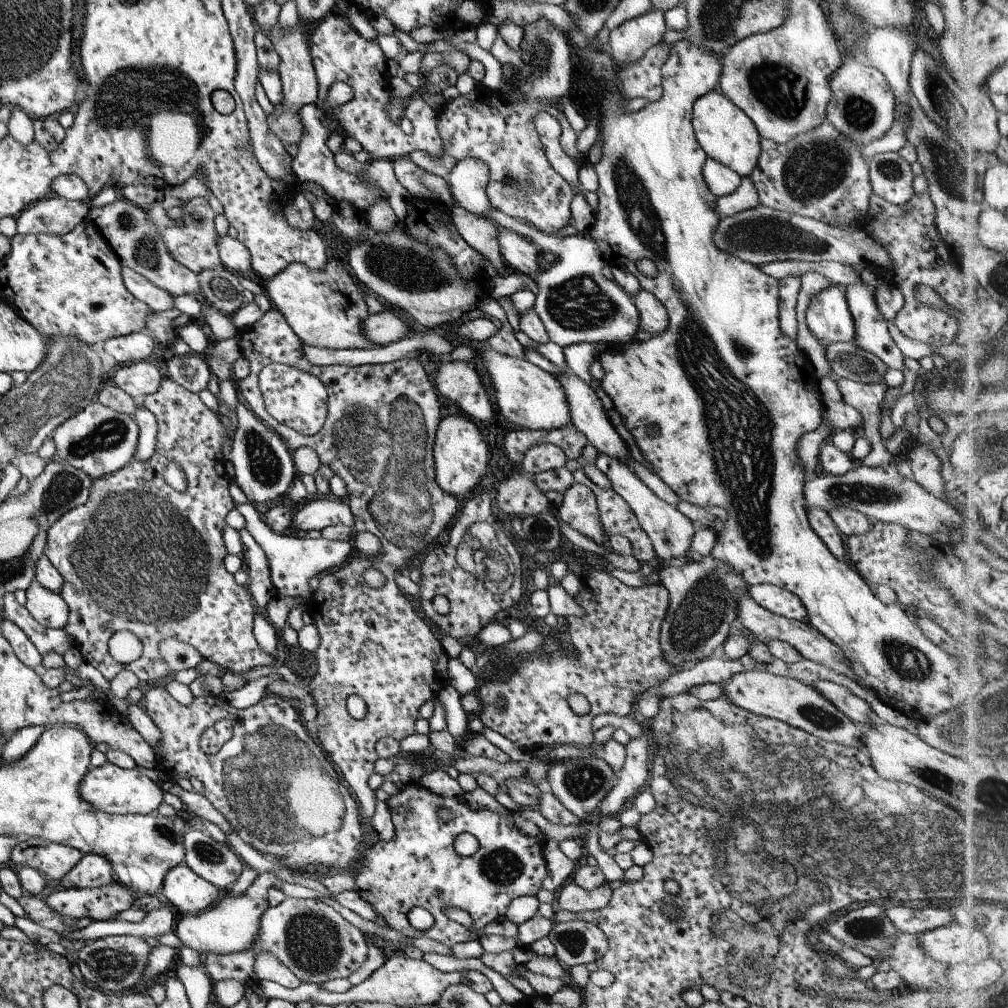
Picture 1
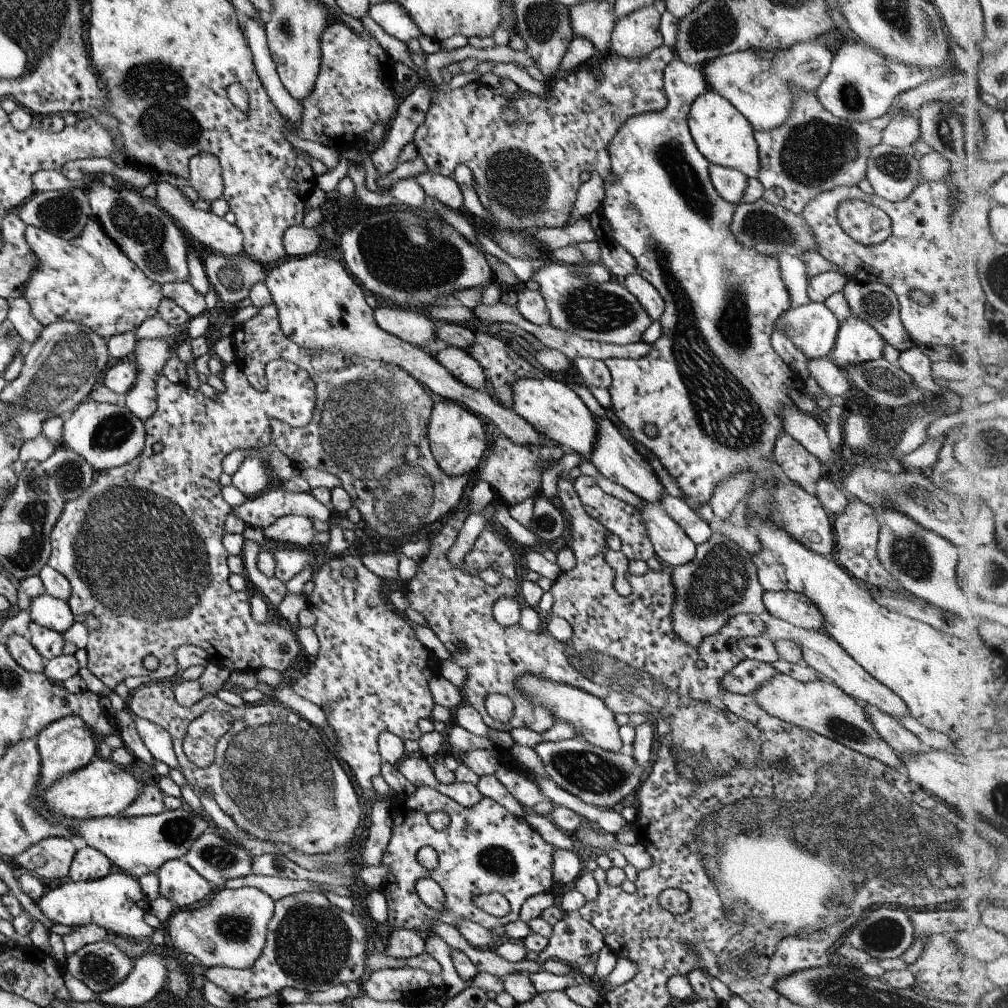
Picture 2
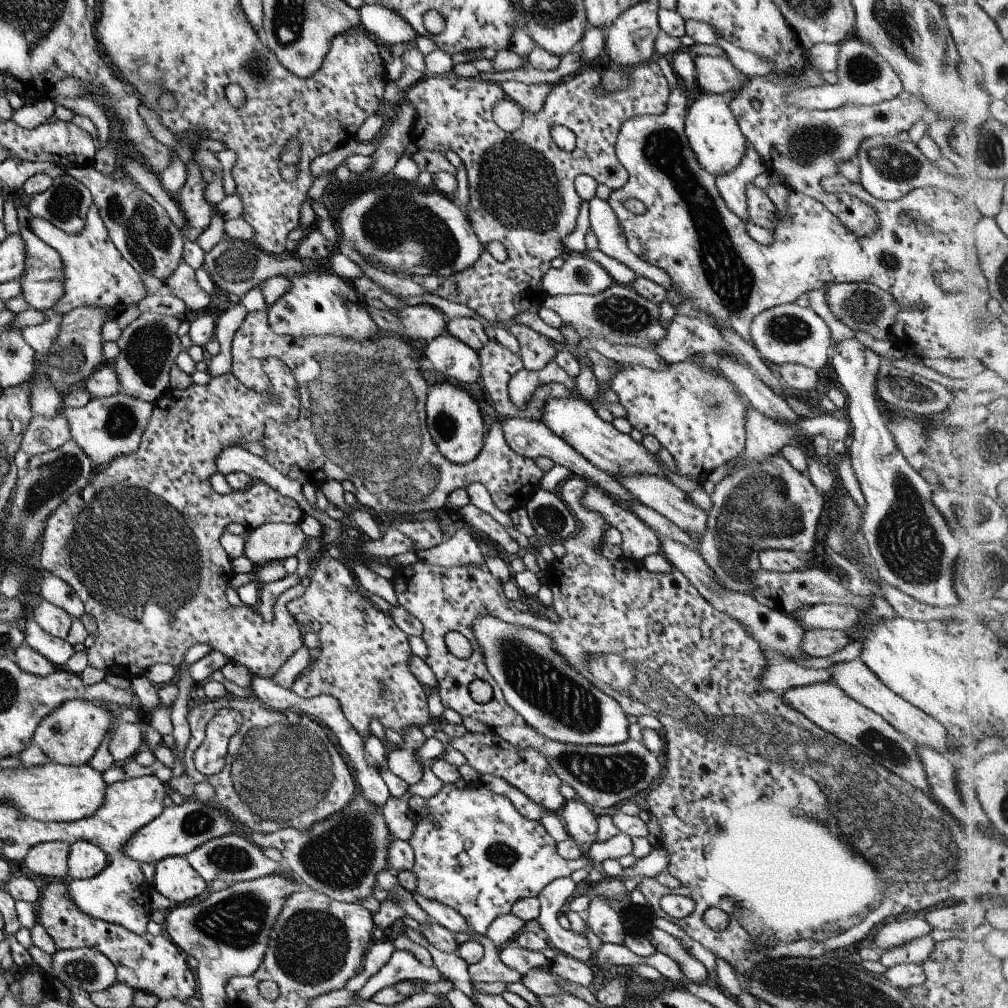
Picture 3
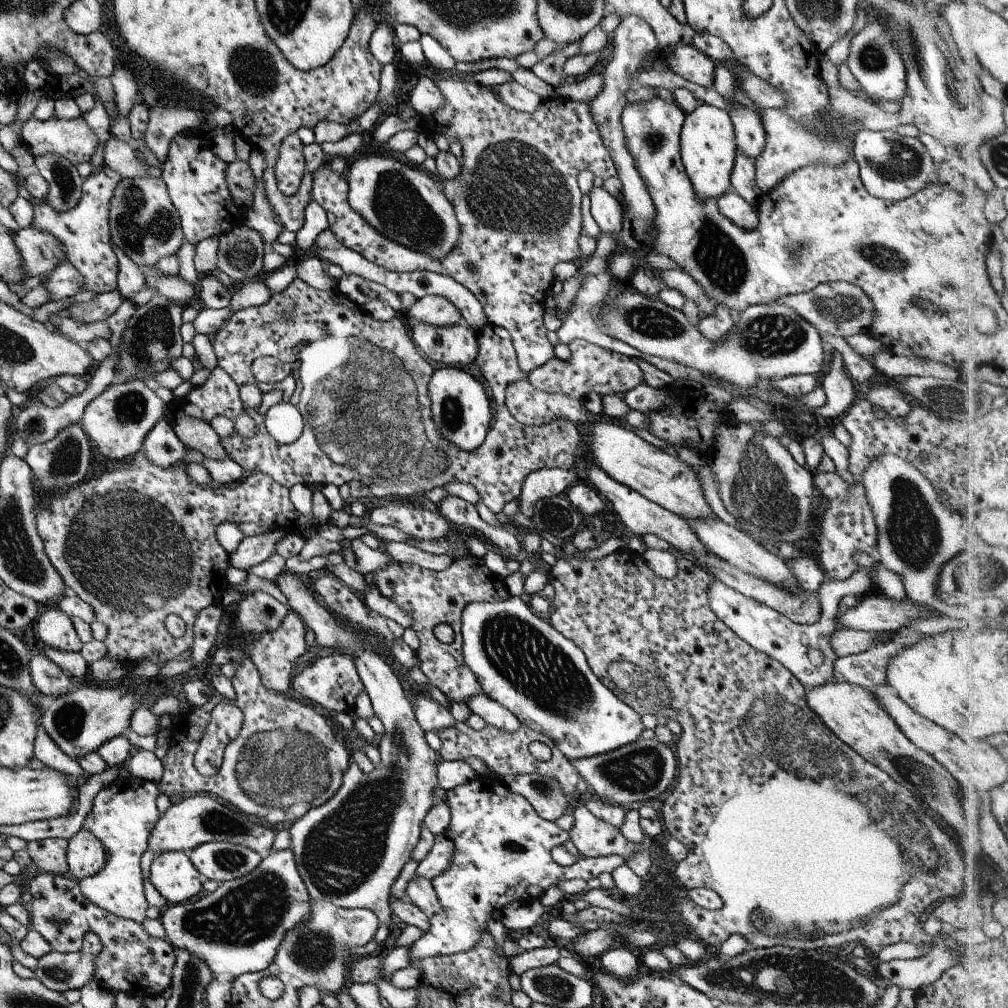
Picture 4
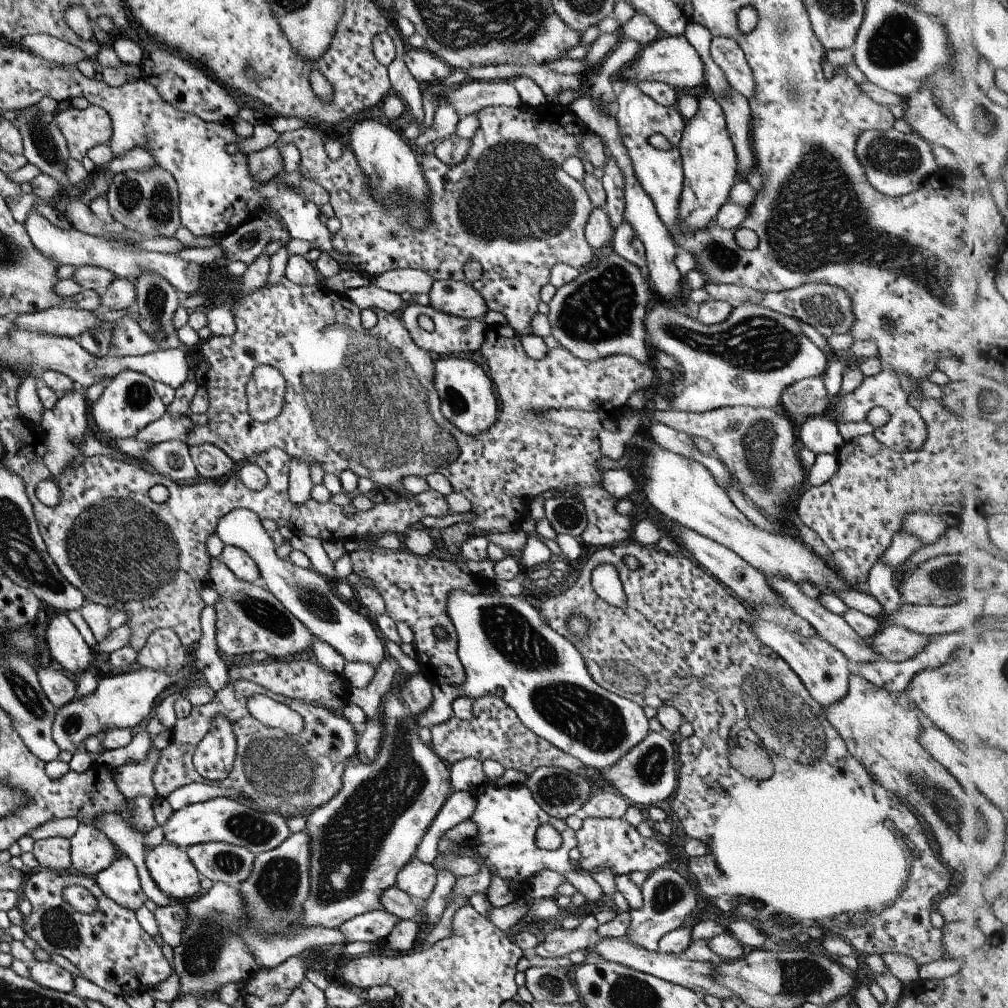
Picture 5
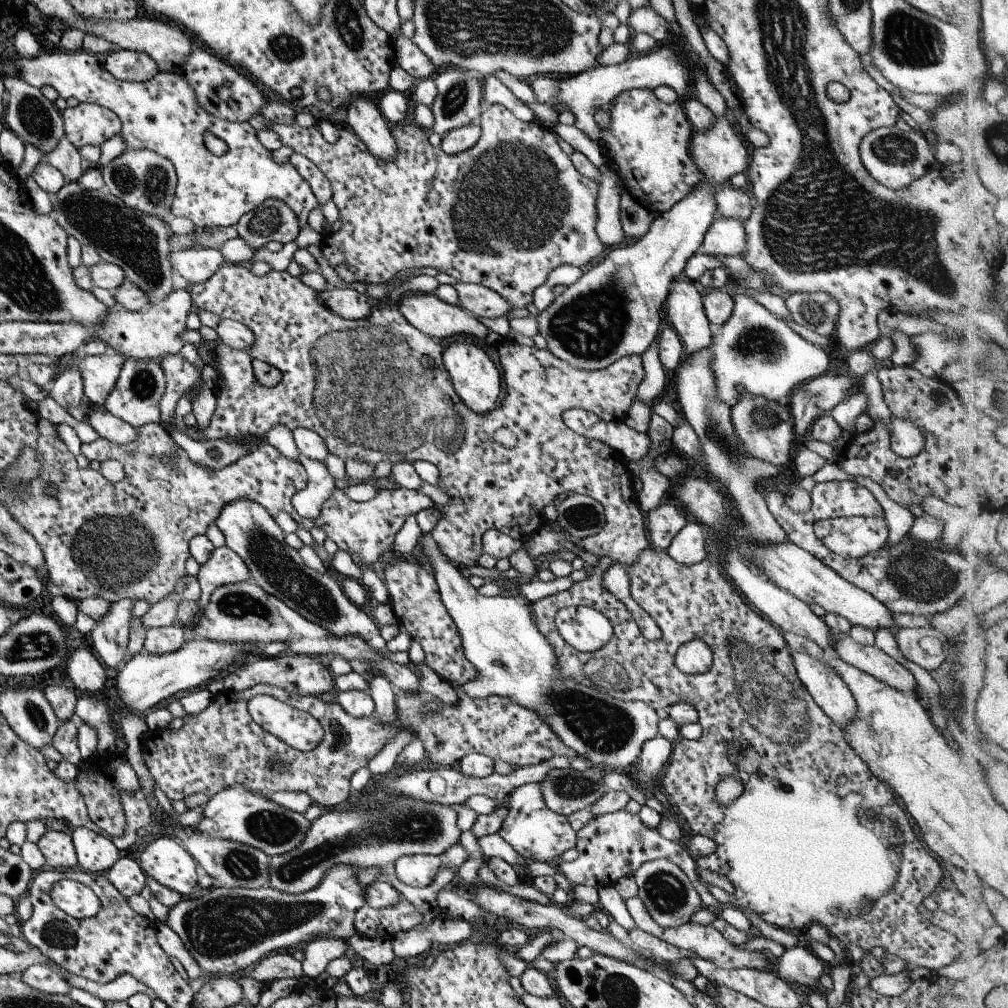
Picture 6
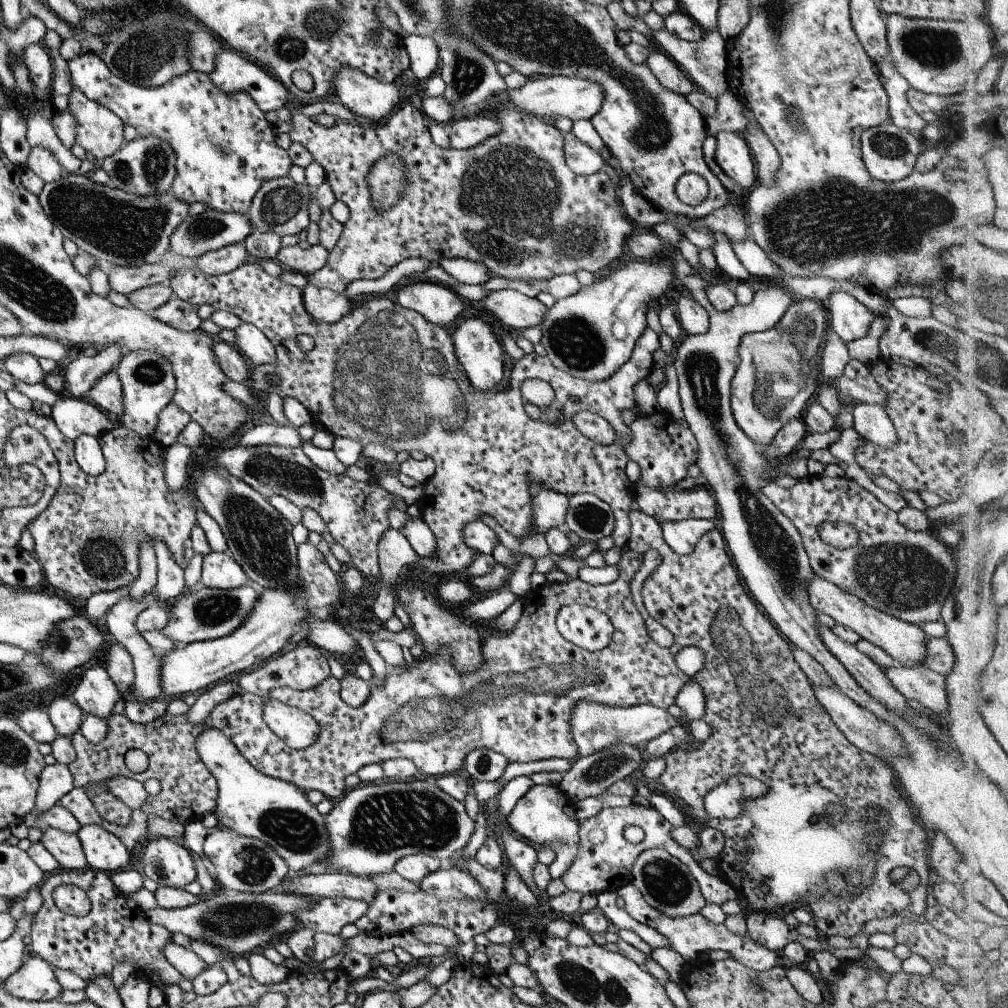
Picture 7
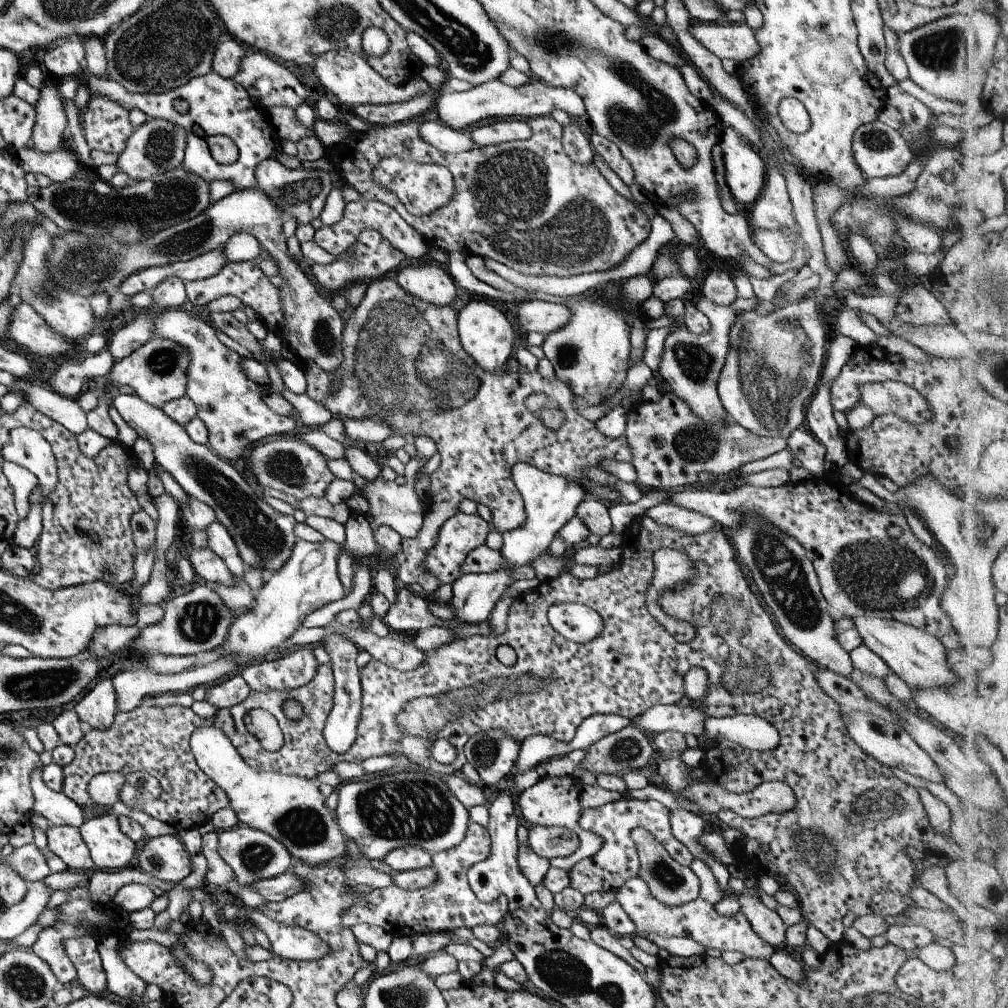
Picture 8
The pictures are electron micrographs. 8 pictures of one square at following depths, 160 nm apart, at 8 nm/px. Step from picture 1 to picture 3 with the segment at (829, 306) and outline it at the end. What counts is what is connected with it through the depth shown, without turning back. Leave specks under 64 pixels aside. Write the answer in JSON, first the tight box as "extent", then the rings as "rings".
{"extent":[749,303,833,372],"rings":[[[795,303],[775,306],[757,314],[749,326],[749,338],[753,346],[757,348],[756,352],[761,354],[761,358],[766,362],[771,362],[775,368],[781,364],[801,364],[815,372],[826,365],[828,356],[831,356],[830,351],[833,344],[825,322],[811,308],[799,307]]]}

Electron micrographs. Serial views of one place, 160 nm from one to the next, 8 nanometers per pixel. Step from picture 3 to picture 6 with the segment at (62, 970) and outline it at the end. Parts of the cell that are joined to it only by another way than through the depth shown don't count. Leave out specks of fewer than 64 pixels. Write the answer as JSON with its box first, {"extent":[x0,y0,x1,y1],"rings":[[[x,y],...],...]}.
{"extent":[19,963,69,995],"rings":[[[33,963],[19,974],[19,979],[33,990],[50,995],[67,995],[69,986],[43,963]]]}

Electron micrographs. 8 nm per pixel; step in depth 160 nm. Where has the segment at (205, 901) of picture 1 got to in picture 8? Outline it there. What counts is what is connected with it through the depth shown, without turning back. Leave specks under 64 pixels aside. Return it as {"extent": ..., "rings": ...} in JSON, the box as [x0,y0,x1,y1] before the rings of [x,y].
{"extent":[137,836,191,883],"rings":[[[176,836],[151,837],[139,856],[137,865],[142,873],[163,883],[181,882],[191,872],[189,856]]]}

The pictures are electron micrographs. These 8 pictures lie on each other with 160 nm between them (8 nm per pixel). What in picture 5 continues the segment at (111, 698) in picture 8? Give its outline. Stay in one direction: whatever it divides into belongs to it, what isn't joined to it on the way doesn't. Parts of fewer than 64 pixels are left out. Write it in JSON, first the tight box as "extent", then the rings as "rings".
{"extent":[45,613,91,672],"rings":[[[65,613],[51,618],[45,630],[45,642],[51,656],[62,672],[77,672],[88,670],[91,666],[91,651],[81,638],[81,634],[67,620]]]}

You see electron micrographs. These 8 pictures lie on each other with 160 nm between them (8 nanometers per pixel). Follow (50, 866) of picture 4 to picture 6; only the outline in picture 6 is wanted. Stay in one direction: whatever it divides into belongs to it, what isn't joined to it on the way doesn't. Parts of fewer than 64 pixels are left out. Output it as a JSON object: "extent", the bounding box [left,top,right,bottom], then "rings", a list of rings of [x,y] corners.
{"extent":[36,830,77,869],"rings":[[[46,830],[37,840],[36,845],[47,866],[77,869],[76,852],[70,833]]]}

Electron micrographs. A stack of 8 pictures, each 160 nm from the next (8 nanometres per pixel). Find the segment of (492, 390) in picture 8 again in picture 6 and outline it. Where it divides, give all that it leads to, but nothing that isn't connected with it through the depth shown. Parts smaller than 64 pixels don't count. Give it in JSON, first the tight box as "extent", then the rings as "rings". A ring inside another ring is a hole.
{"extent":[183,263,649,569],"rings":[[[233,263],[221,265],[201,284],[187,283],[183,290],[188,294],[191,302],[199,310],[209,310],[209,312],[216,314],[221,319],[231,319],[232,321],[240,322],[242,325],[245,325],[255,337],[254,345],[250,349],[242,351],[230,349],[227,345],[223,345],[219,341],[215,342],[215,344],[210,344],[211,351],[215,353],[213,366],[218,374],[213,388],[216,398],[216,407],[208,421],[208,425],[204,429],[199,429],[197,426],[186,428],[185,434],[189,438],[193,440],[231,438],[231,440],[234,441],[243,441],[252,447],[259,442],[264,442],[264,434],[268,432],[270,426],[279,423],[285,425],[291,432],[297,426],[316,432],[325,442],[328,452],[341,457],[344,461],[347,460],[347,458],[351,458],[351,460],[368,462],[372,465],[377,464],[377,462],[381,460],[392,462],[392,464],[397,461],[409,461],[411,463],[414,460],[430,462],[433,466],[436,466],[438,470],[436,487],[442,490],[450,498],[451,502],[446,505],[436,506],[440,516],[429,533],[437,543],[440,553],[443,553],[445,558],[449,559],[450,562],[459,569],[476,566],[478,564],[479,555],[482,554],[480,538],[485,530],[499,530],[499,532],[510,536],[513,540],[523,542],[525,538],[533,536],[533,534],[544,526],[544,522],[547,518],[543,510],[549,503],[575,493],[594,498],[604,508],[604,527],[596,535],[585,537],[582,540],[581,544],[583,544],[584,550],[597,555],[597,557],[609,557],[624,565],[634,565],[638,560],[638,554],[649,548],[649,540],[647,540],[644,531],[643,516],[641,516],[641,512],[639,512],[641,505],[638,502],[637,493],[633,490],[633,484],[631,484],[633,476],[630,474],[627,461],[610,446],[593,439],[585,439],[583,435],[578,435],[572,430],[569,430],[561,418],[563,411],[577,407],[591,411],[604,421],[621,419],[622,414],[629,408],[629,405],[634,400],[637,387],[644,377],[640,355],[632,354],[621,357],[619,360],[613,362],[613,364],[598,371],[584,371],[569,366],[569,364],[558,359],[554,354],[551,354],[546,348],[536,349],[534,346],[526,347],[525,345],[518,345],[503,338],[500,340],[500,344],[495,345],[495,348],[501,355],[502,361],[504,361],[507,395],[503,398],[501,406],[497,406],[497,408],[493,407],[492,411],[488,413],[479,414],[470,408],[466,408],[463,401],[455,394],[450,376],[446,373],[446,368],[442,363],[442,352],[444,348],[439,345],[439,341],[413,328],[395,306],[377,304],[377,306],[373,306],[373,308],[369,310],[365,318],[360,318],[356,321],[351,320],[349,322],[348,319],[338,317],[331,311],[328,311],[321,303],[318,303],[316,299],[317,292],[303,285],[298,278],[289,276],[287,272],[270,269],[270,271],[264,275],[257,276],[249,270],[249,265],[236,265]],[[253,358],[257,358],[257,360],[261,360],[261,362],[273,365],[277,368],[277,370],[281,372],[279,384],[271,388],[262,387],[255,380],[255,376],[253,376],[251,370],[251,360],[253,360]]]}

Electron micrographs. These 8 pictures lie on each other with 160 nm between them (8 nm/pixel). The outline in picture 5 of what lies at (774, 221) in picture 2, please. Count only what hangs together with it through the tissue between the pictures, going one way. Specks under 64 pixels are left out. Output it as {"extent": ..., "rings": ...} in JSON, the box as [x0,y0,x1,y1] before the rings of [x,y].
{"extent":[716,88,756,181],"rings":[[[729,88],[729,92],[723,98],[717,98],[716,102],[721,106],[726,123],[726,130],[735,152],[737,160],[736,174],[743,181],[747,174],[756,166],[755,156],[750,140],[750,109],[749,104],[737,90]]]}

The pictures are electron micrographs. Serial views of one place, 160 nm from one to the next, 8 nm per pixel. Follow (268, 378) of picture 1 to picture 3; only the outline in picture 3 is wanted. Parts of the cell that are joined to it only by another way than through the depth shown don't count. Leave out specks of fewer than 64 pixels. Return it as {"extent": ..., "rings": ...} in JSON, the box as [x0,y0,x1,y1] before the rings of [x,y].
{"extent":[36,357,304,680],"rings":[[[269,357],[269,370],[273,370],[273,378],[269,376],[268,381],[272,387],[272,395],[268,392],[257,393],[247,389],[238,378],[233,376],[231,372],[221,374],[220,376],[211,377],[209,382],[204,386],[191,384],[188,389],[185,389],[181,394],[167,389],[164,394],[157,398],[152,403],[151,414],[149,420],[143,430],[138,450],[135,453],[127,454],[127,456],[115,458],[105,470],[91,475],[88,484],[75,494],[71,494],[61,506],[57,506],[53,513],[50,514],[45,522],[44,530],[40,538],[40,548],[37,552],[36,563],[39,570],[45,570],[56,578],[63,580],[72,590],[73,593],[81,600],[84,612],[93,616],[97,625],[95,642],[85,649],[85,666],[95,668],[95,670],[103,670],[103,674],[123,677],[130,680],[132,677],[142,676],[153,664],[169,664],[177,671],[183,663],[185,650],[195,646],[195,644],[207,644],[211,651],[218,652],[223,657],[224,661],[235,662],[235,664],[245,666],[249,673],[260,678],[271,679],[271,676],[277,672],[277,669],[299,648],[303,647],[302,638],[304,636],[301,627],[296,623],[293,616],[290,614],[286,605],[295,598],[299,598],[304,592],[301,584],[293,586],[291,589],[285,590],[273,606],[273,620],[263,620],[257,612],[246,605],[231,606],[225,597],[225,586],[233,575],[229,559],[226,556],[223,548],[220,546],[219,538],[226,530],[229,524],[242,525],[246,530],[258,528],[266,523],[290,523],[299,524],[304,516],[304,513],[299,509],[295,500],[291,498],[281,497],[279,492],[271,490],[267,484],[263,482],[252,482],[244,490],[232,491],[230,494],[221,496],[216,494],[211,489],[209,478],[217,471],[215,465],[215,456],[227,448],[227,446],[239,446],[242,442],[261,442],[263,438],[263,430],[265,428],[265,420],[273,420],[276,424],[289,425],[297,420],[300,407],[300,392],[295,376],[291,374],[291,370],[284,364],[281,359]]]}

